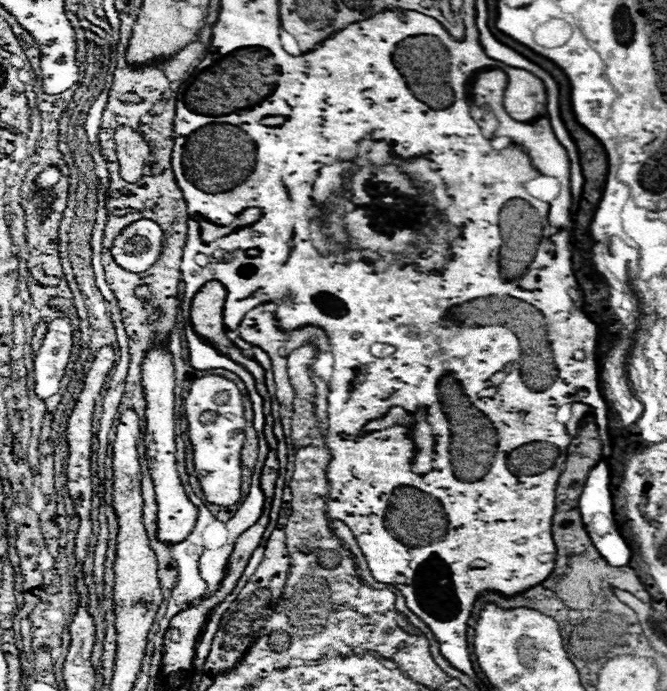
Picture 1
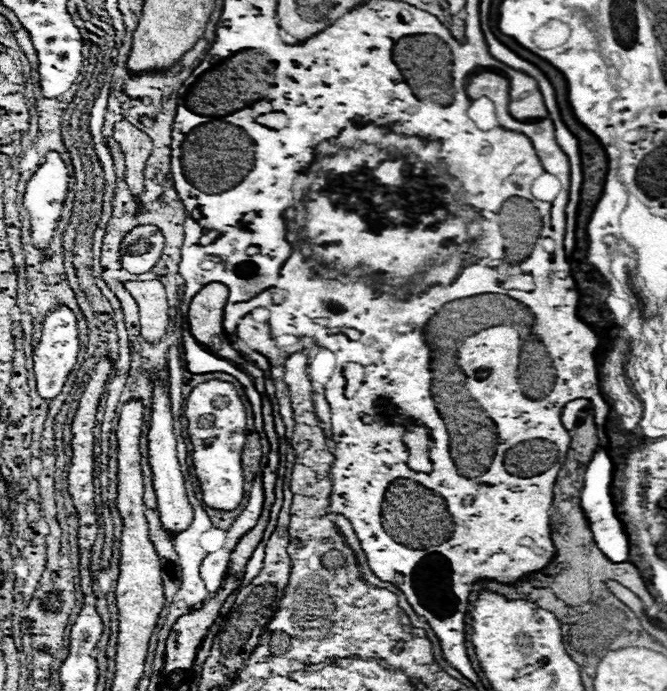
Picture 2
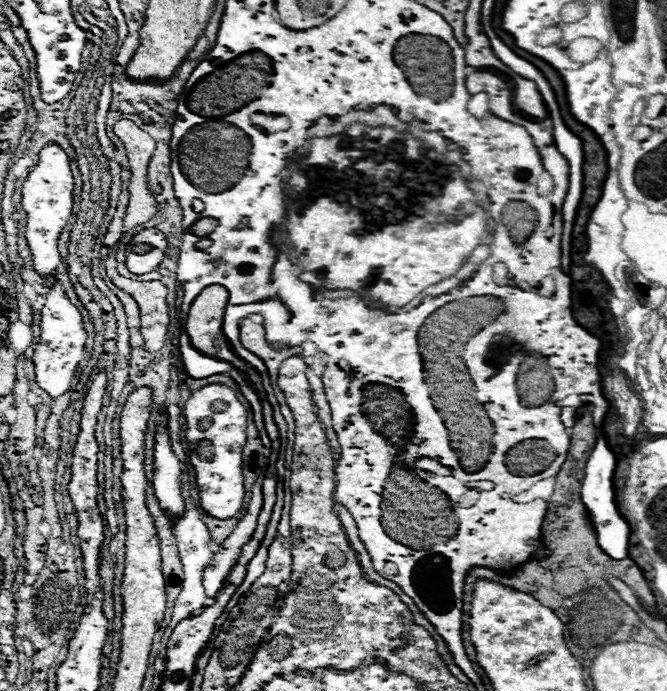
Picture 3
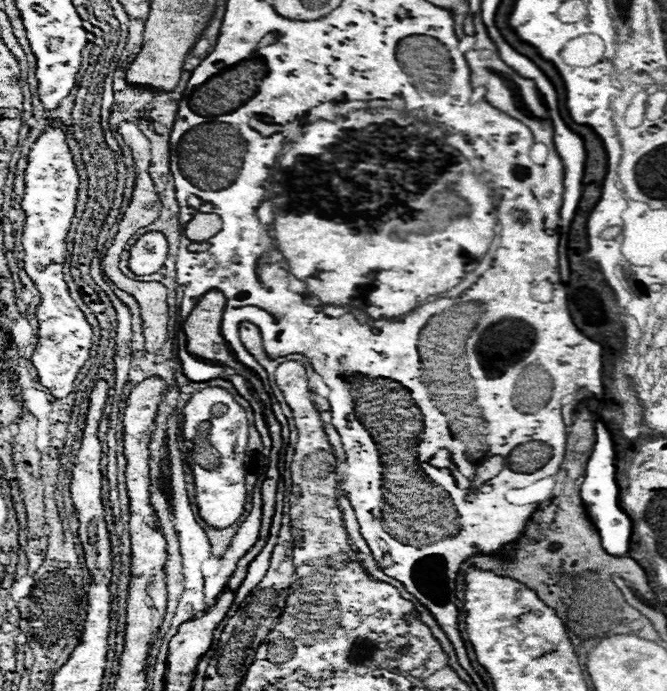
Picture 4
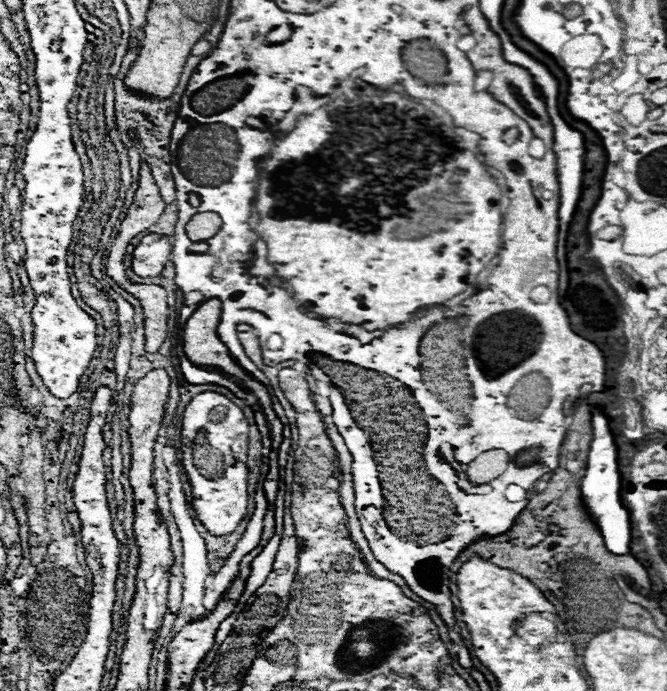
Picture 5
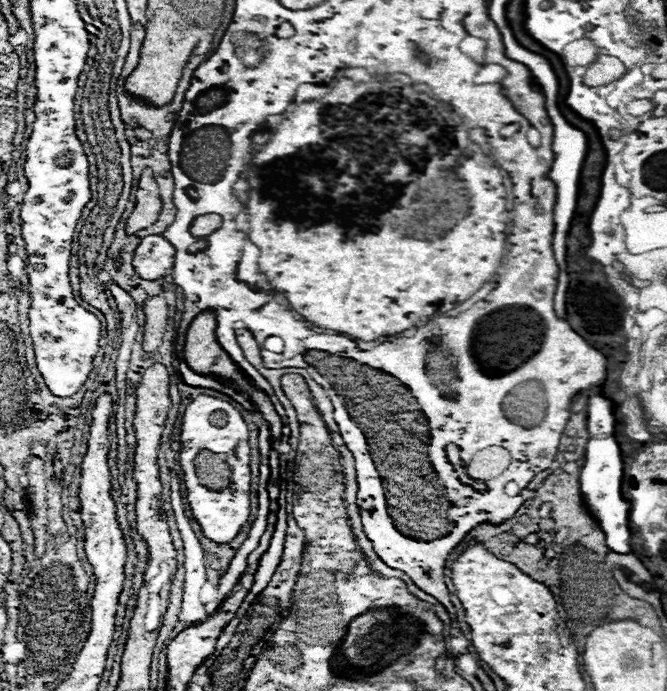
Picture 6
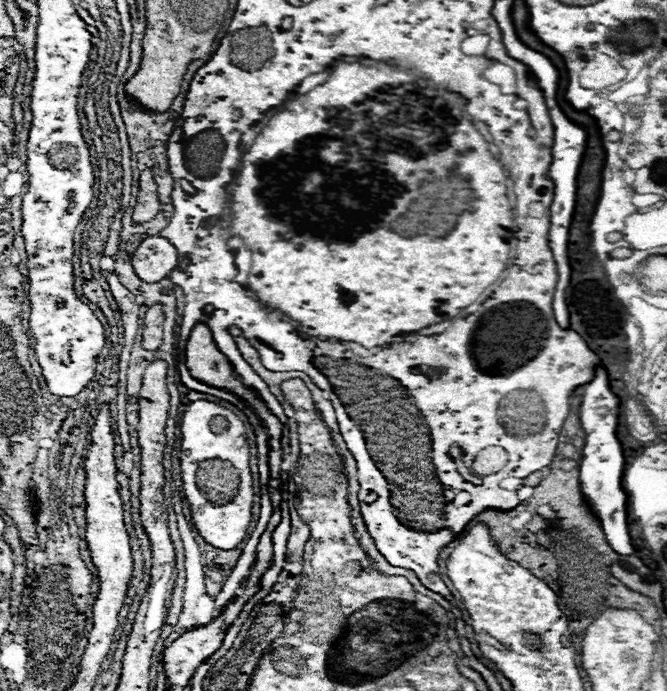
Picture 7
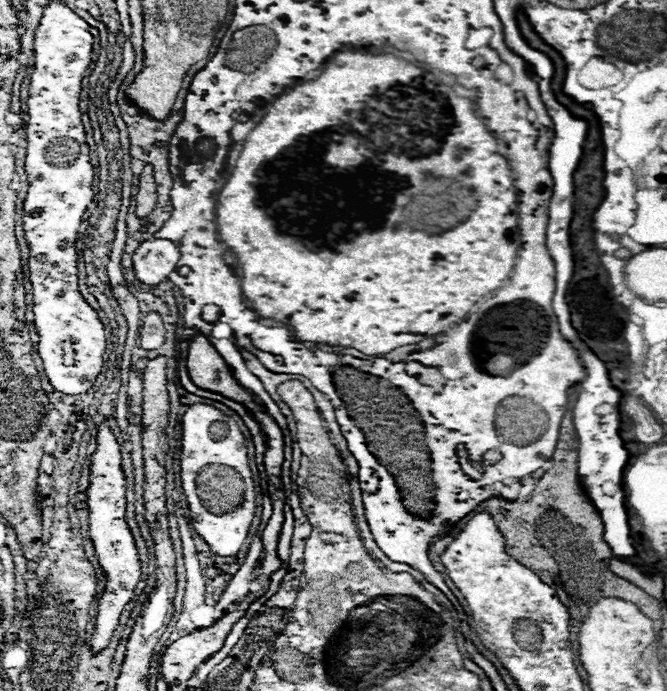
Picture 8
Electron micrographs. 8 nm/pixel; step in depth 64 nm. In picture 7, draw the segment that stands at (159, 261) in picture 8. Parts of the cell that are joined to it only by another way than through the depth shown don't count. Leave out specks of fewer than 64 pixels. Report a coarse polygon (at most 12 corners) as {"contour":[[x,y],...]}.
{"contour":[[150,236],[134,250],[142,282],[160,282],[178,266],[178,250]]}

